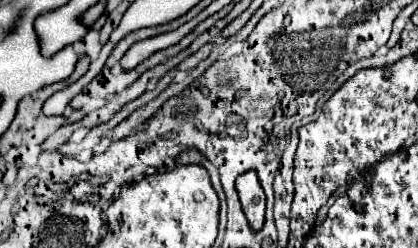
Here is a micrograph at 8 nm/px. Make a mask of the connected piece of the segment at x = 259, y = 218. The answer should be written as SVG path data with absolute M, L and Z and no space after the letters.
M255 171L243 173L237 179L237 193L243 207L243 213L251 225L253 231L261 231L265 223L265 193L259 185L259 179Z

